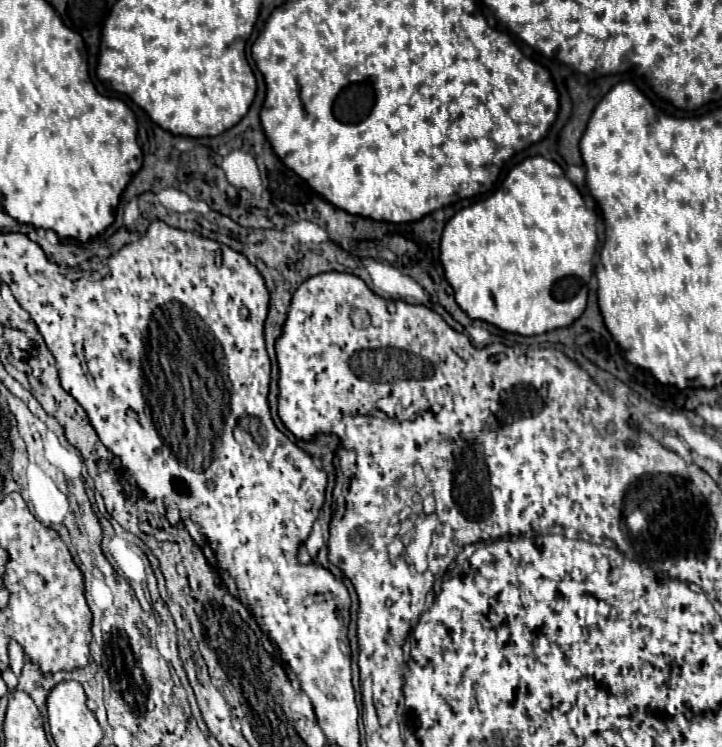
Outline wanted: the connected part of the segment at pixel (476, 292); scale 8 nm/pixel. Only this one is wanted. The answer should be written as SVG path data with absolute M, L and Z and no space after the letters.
M532 156L532 158L526 158L524 162L520 162L518 166L514 166L508 172L508 176L502 180L502 184L498 186L498 190L494 190L490 196L474 202L472 206L460 210L454 218L450 218L450 222L446 224L446 228L442 232L442 240L440 240L440 262L442 262L442 268L444 268L446 280L448 280L448 284L454 290L456 304L470 318L494 324L494 326L498 326L500 330L506 330L506 332L514 332L514 334L522 334L522 336L532 336L532 334L544 334L544 332L550 332L550 330L556 330L556 328L570 326L576 318L580 318L580 314L586 308L586 300L588 300L588 286L586 286L586 282L592 276L592 256L596 252L596 244L598 244L596 214L586 208L580 192L564 176L564 170L554 160L548 160L544 156Z

